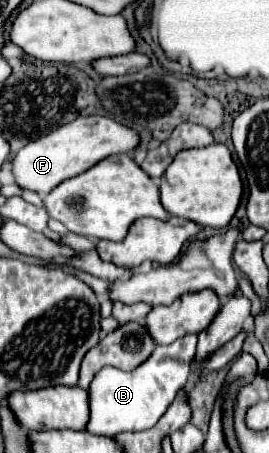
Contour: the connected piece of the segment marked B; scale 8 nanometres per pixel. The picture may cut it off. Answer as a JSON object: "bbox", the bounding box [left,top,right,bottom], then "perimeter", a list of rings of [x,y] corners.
{"bbox":[85,335,197,437],"perimeter":[[[185,335],[171,345],[155,347],[153,355],[129,373],[115,367],[103,367],[97,371],[89,385],[89,421],[85,431],[113,437],[117,433],[153,427],[175,399],[175,393],[187,383],[191,373],[189,363],[195,357],[195,345],[197,335]]]}

